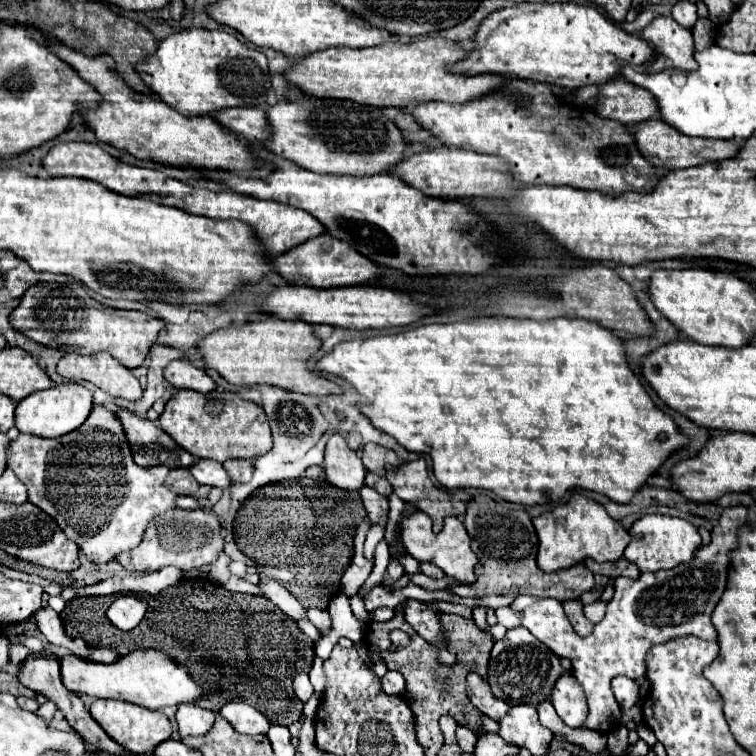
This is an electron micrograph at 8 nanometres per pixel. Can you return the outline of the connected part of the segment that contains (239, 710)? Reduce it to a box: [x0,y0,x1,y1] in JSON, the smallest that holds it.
[220,703,270,735]

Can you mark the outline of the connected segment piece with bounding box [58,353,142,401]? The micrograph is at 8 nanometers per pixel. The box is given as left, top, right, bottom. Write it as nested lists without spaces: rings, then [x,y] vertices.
[[[66,353],[58,361],[58,373],[74,381],[78,379],[90,381],[102,391],[110,393],[112,397],[122,397],[130,401],[136,401],[142,397],[138,379],[130,373],[130,369],[122,367],[108,353],[94,353],[94,355]]]

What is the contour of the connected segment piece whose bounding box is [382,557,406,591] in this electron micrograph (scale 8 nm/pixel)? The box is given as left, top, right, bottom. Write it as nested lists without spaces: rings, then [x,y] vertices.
[[[390,557],[390,563],[388,563],[388,569],[386,569],[386,581],[382,583],[382,587],[386,589],[386,591],[392,591],[392,583],[396,583],[402,575],[404,575],[406,571],[404,571],[404,567],[400,565],[400,561],[398,559],[394,559],[394,557]]]

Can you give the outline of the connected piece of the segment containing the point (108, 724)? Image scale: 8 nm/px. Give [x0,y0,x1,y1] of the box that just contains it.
[90,699,172,755]

